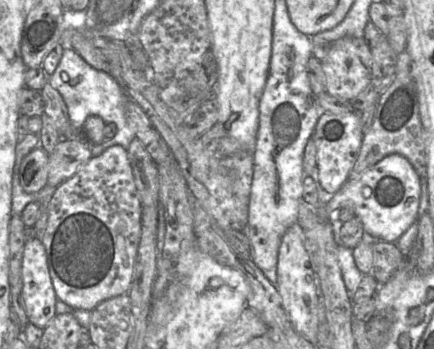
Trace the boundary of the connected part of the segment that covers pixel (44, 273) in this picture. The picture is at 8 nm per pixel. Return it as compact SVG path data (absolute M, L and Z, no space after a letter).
M36 237L25 242L21 277L22 298L29 323L44 329L56 315L57 297L50 278L44 246Z

